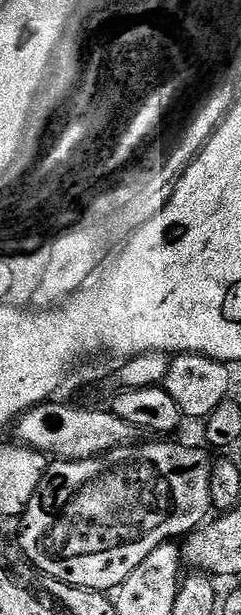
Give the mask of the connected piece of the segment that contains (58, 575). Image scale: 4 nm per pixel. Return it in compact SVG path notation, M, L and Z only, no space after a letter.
M159 439L155 445L141 445L134 443L124 445L122 449L112 449L110 453L104 453L101 457L92 457L82 461L59 461L54 460L48 466L46 473L43 475L42 482L39 483L38 490L34 492L29 506L19 517L21 523L21 549L25 552L25 557L41 573L46 573L46 578L63 583L71 583L75 587L87 587L88 589L99 589L102 591L116 591L121 588L121 584L159 547L164 541L177 541L189 536L190 533L201 528L206 524L207 518L213 509L211 503L211 471L213 470L213 461L210 454L204 448L192 449L189 445L168 445L168 440Z

